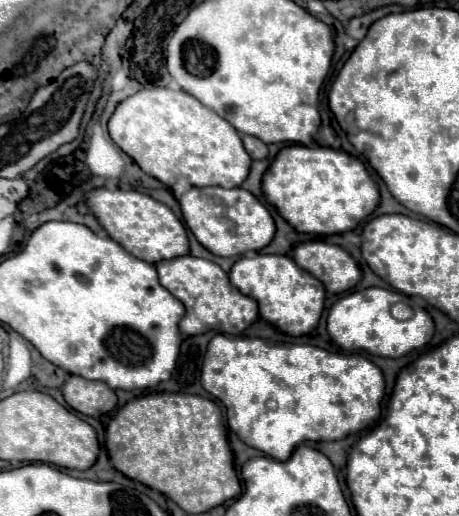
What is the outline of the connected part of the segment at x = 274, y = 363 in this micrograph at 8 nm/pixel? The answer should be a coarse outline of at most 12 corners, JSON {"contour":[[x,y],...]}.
{"contour":[[214,335],[202,387],[286,461],[380,417],[362,355]]}

